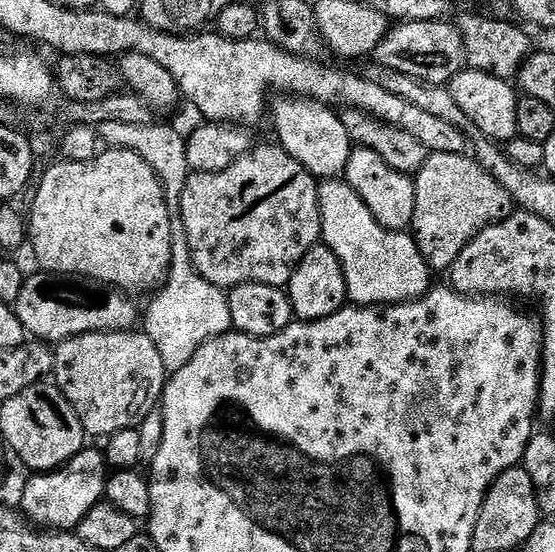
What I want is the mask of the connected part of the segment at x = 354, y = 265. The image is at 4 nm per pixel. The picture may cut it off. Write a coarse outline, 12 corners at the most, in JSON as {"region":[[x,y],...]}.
{"region":[[343,179],[327,245],[359,307],[418,301],[432,270]]}

